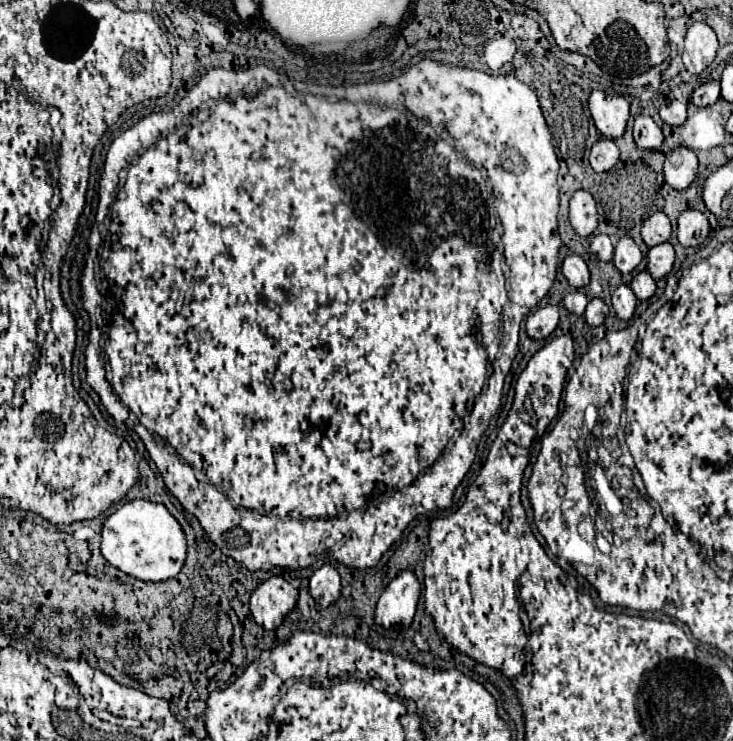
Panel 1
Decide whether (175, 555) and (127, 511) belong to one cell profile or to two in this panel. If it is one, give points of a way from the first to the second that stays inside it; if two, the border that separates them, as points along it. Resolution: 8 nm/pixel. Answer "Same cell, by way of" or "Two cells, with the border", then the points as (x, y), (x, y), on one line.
Same cell, by way of (156, 531)

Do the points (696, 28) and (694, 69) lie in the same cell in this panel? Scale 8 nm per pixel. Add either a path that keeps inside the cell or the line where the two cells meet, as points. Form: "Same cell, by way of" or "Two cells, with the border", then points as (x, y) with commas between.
Same cell, by way of (696, 50)

